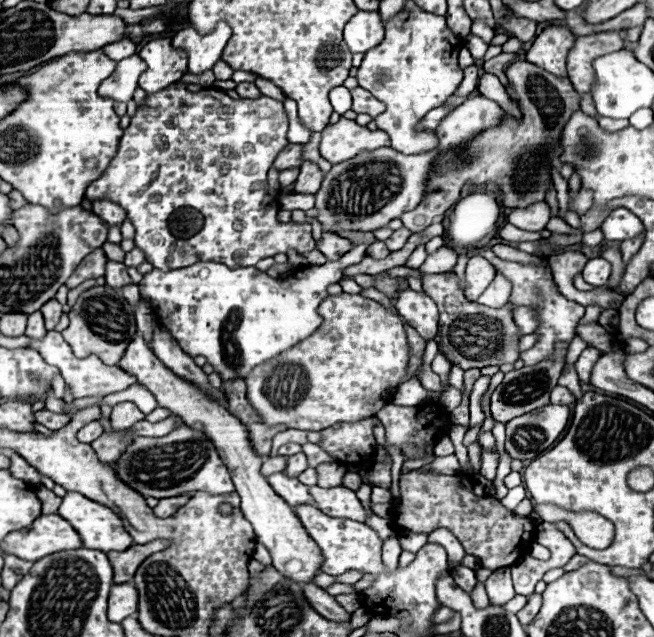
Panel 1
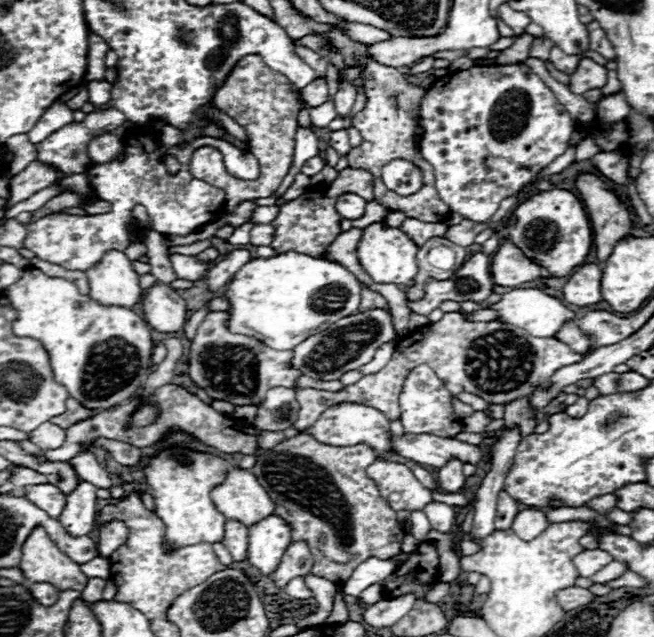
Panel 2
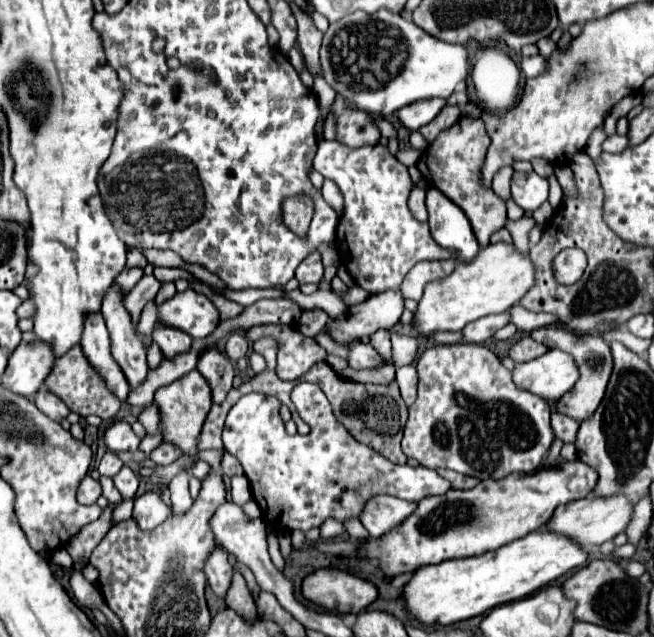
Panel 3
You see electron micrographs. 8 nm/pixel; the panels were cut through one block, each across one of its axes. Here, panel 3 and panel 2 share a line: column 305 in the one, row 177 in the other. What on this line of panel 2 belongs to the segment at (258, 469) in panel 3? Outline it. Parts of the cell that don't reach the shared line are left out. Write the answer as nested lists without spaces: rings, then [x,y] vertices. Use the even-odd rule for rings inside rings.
[[[524,62],[508,66],[472,66],[438,78],[422,100],[422,118],[426,132],[420,154],[434,168],[436,190],[452,212],[472,222],[486,222],[504,198],[518,192],[538,170],[564,154],[574,130],[572,116]],[[394,160],[382,168],[382,180],[398,194],[414,194],[422,186],[420,170],[406,160]]]

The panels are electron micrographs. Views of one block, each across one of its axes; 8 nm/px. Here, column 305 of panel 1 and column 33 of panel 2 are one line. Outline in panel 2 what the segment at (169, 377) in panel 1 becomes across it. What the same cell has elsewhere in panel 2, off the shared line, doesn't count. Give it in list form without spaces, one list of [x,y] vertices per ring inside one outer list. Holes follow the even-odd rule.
[[[36,526],[34,532],[30,532],[26,538],[22,546],[20,570],[26,580],[50,582],[60,590],[82,592],[88,582],[80,566],[58,550],[42,526]]]

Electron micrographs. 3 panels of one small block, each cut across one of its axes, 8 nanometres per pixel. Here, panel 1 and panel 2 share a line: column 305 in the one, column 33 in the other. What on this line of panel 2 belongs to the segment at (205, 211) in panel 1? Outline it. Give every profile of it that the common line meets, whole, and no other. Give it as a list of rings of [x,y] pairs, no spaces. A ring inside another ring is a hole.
[[[136,126],[128,132],[124,142],[124,152],[120,160],[112,160],[106,164],[90,164],[86,170],[86,180],[90,188],[112,204],[108,214],[98,214],[92,218],[76,216],[76,214],[50,214],[28,226],[28,234],[24,240],[24,248],[32,250],[38,258],[58,264],[66,270],[86,270],[102,260],[102,256],[110,250],[124,252],[130,244],[128,226],[136,226],[138,222],[132,218],[132,210],[136,204],[146,206],[150,218],[150,230],[160,232],[162,236],[188,236],[198,232],[202,226],[218,220],[224,214],[224,192],[214,188],[208,182],[194,178],[188,170],[190,154],[200,146],[214,146],[224,154],[226,170],[240,180],[256,180],[260,176],[260,164],[252,154],[242,154],[236,146],[214,140],[214,138],[196,138],[184,148],[172,146],[162,148],[156,134]],[[174,156],[180,162],[178,174],[168,174],[164,166],[164,158]]]

